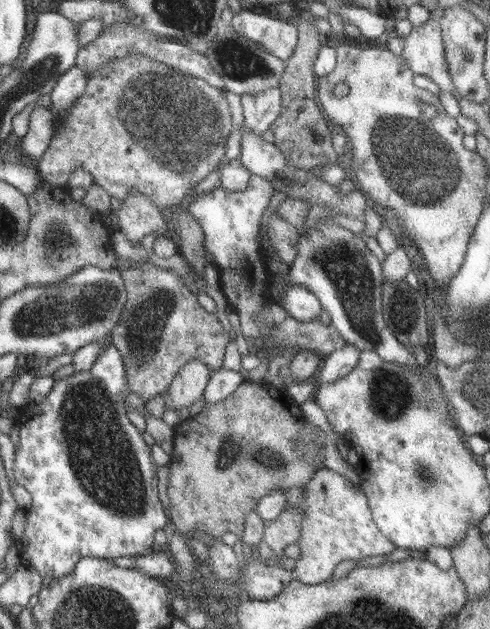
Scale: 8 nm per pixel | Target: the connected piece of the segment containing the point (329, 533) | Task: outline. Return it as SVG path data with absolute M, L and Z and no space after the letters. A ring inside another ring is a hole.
M324 468L315 471L305 490L308 492L304 494L304 500L300 502L301 508L303 508L303 528L297 542L300 547L300 558L294 564L294 580L299 580L310 586L317 585L328 581L334 568L342 560L358 561L367 556L389 555L396 550L395 543L386 537L374 521L374 512L371 510L370 502L360 486L354 486L341 474Z

